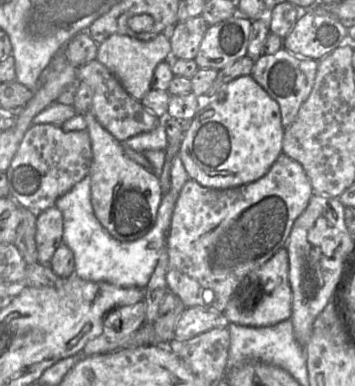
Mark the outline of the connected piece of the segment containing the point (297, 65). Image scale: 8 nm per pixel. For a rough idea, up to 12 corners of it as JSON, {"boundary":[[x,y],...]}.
{"boundary":[[284,48],[251,76],[279,104],[284,128],[308,98],[318,61]]}

